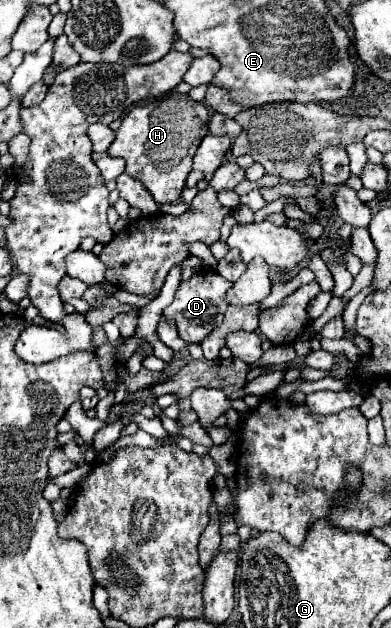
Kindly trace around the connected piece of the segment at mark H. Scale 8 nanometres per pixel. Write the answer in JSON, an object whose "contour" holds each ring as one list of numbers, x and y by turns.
{"contour":[[170,94,132,108,116,130,116,140,108,148,108,154,124,158,126,174,142,182,158,204,178,204,190,174,194,152,206,134,208,108,184,94]]}

